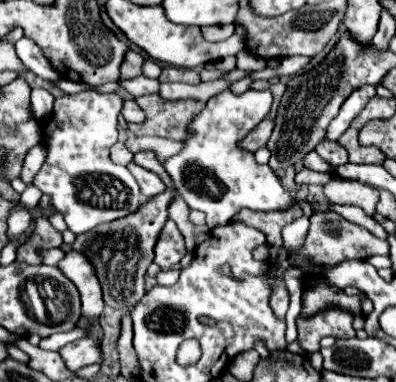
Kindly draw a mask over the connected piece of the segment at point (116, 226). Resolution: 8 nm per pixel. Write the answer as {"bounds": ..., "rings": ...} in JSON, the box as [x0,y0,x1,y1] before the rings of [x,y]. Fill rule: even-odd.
{"bounds":[78,189,178,311],"rings":[[[166,189],[164,193],[140,203],[140,207],[134,213],[112,221],[110,231],[106,235],[96,235],[94,247],[80,247],[78,249],[78,253],[86,255],[88,261],[92,263],[96,277],[102,285],[104,303],[108,307],[130,311],[146,293],[146,289],[144,289],[146,269],[154,259],[156,239],[158,239],[158,235],[168,219],[168,207],[176,195],[178,195],[176,189]]]}

